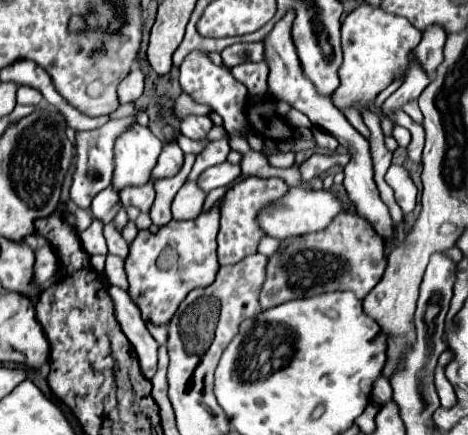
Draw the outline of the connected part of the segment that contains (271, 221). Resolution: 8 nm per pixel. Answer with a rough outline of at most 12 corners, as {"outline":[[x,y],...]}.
{"outline":[[290,188],[260,214],[268,236],[322,232],[346,204],[326,190]]}

